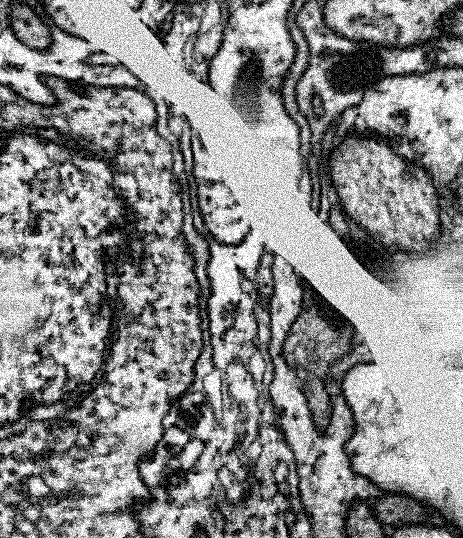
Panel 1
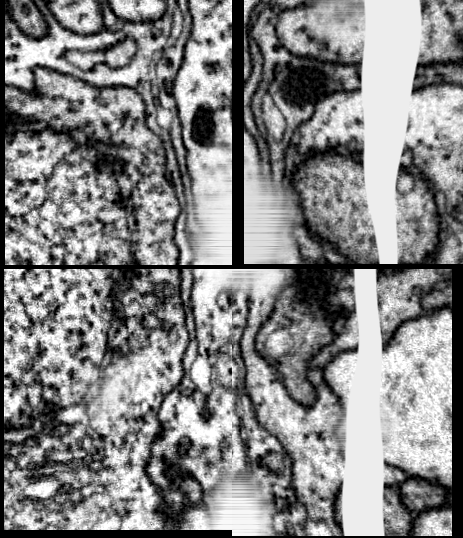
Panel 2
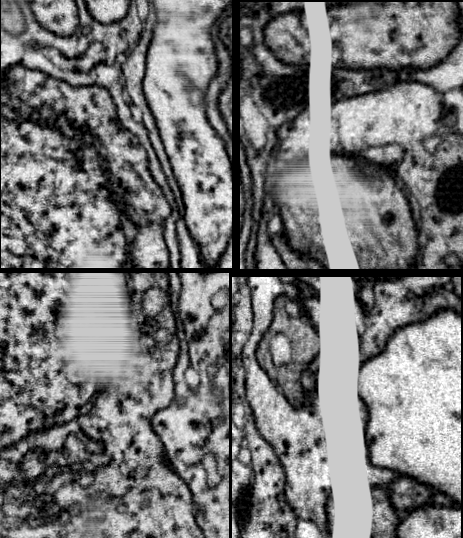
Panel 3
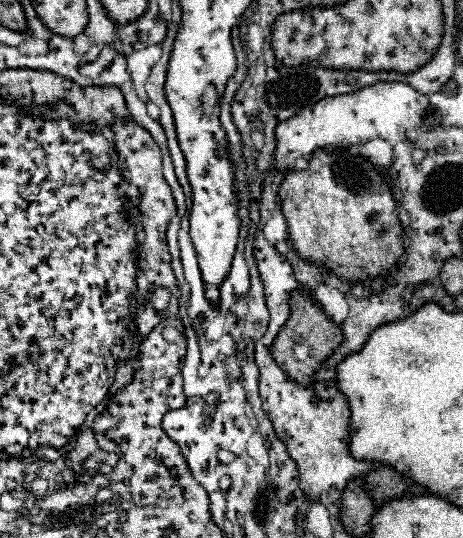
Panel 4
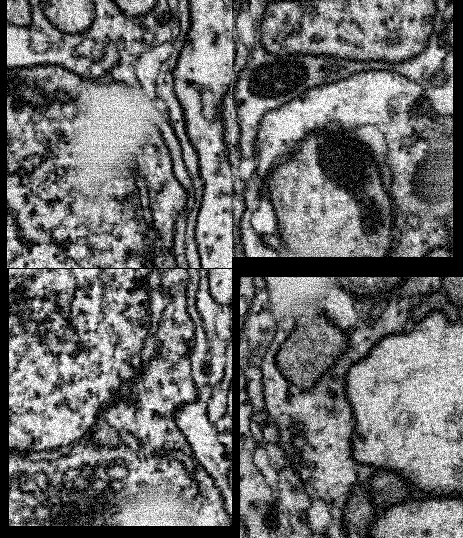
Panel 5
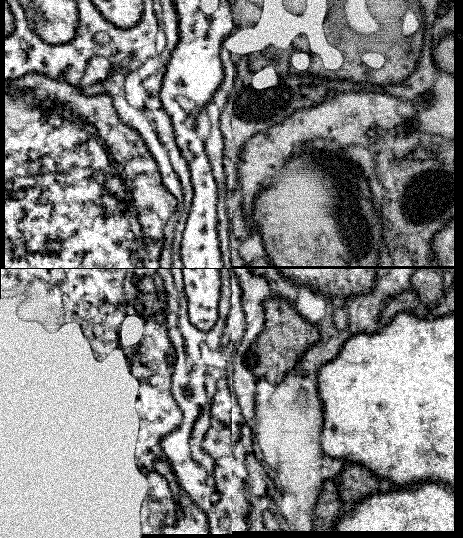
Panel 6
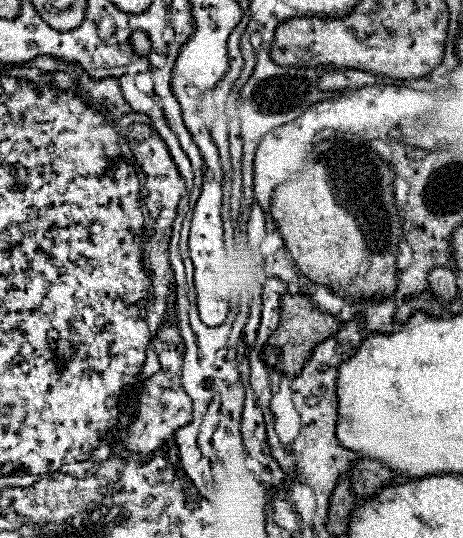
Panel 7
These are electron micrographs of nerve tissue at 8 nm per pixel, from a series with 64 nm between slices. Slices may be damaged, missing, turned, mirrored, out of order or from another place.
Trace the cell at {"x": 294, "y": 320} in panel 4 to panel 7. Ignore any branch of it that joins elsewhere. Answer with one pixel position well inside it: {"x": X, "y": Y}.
{"x": 303, "y": 327}

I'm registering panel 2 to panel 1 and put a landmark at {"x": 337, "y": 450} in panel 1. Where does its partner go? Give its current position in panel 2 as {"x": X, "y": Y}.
{"x": 329, "y": 435}

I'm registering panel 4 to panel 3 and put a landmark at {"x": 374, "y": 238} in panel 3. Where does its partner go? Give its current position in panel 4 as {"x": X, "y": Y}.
{"x": 357, "y": 237}

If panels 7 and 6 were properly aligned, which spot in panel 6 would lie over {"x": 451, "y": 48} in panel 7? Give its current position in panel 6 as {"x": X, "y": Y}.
{"x": 429, "y": 55}

